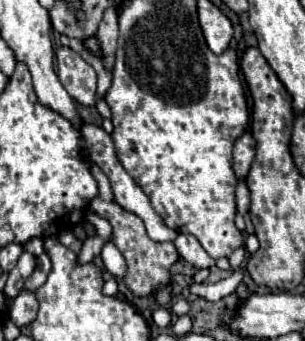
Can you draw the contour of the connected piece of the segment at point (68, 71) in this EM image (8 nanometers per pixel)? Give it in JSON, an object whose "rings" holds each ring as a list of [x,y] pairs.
{"rings":[[[57,47],[55,57],[59,67],[59,81],[63,83],[67,93],[81,105],[95,105],[95,69],[71,47]]]}

